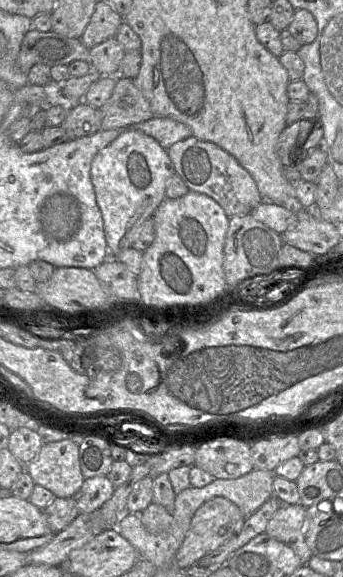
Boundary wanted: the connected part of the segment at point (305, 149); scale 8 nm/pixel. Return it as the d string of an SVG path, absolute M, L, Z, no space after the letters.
M318 112L316 119L301 119L287 125L278 138L276 152L283 167L296 166L311 150L319 147L319 142L323 138L323 127L319 121Z

